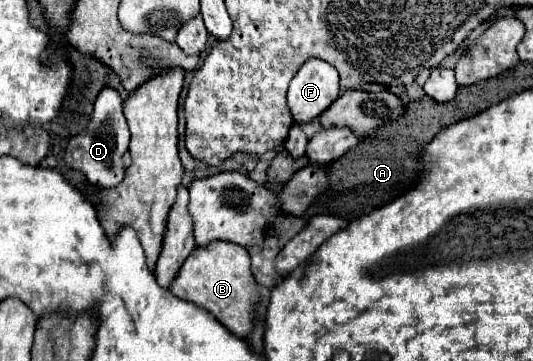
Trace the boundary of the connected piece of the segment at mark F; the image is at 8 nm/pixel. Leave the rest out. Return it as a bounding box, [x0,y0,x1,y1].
[288,59,340,123]

